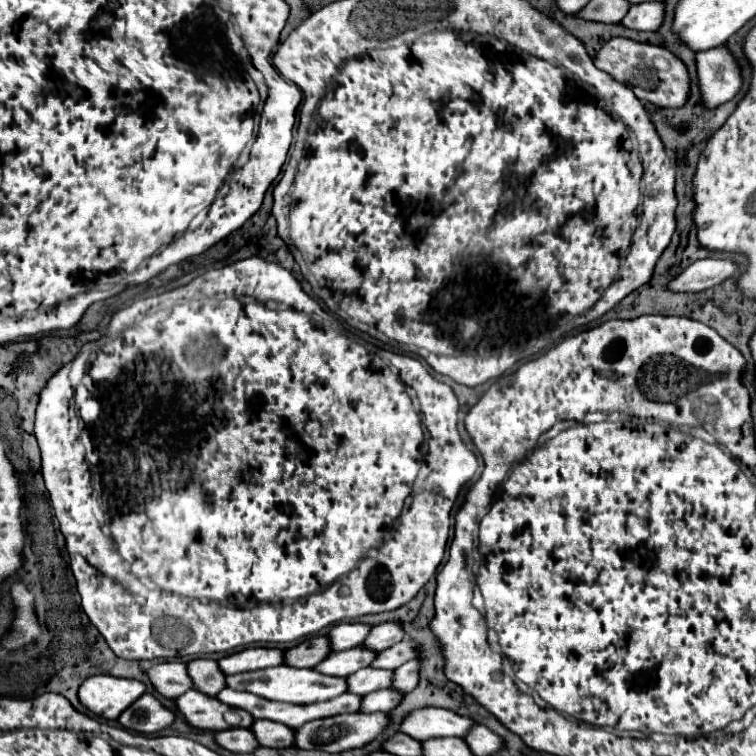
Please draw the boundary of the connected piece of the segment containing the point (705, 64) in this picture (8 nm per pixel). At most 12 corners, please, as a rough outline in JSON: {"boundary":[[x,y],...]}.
{"boundary":[[725,47],[697,55],[701,105],[733,99],[739,67]]}

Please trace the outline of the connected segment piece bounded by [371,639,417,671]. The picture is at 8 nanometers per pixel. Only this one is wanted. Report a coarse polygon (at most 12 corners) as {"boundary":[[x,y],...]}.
{"boundary":[[409,639],[379,651],[371,667],[393,671],[415,659]]}

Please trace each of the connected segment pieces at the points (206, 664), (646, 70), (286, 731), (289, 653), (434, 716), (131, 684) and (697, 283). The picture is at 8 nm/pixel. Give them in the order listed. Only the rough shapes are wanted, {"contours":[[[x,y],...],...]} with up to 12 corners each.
{"contours":[[[211,659],[189,661],[193,687],[205,695],[225,689],[225,675]],[[615,37],[593,61],[645,103],[679,107],[687,67],[659,45]],[[257,719],[251,725],[261,747],[291,747],[291,727]],[[311,637],[287,649],[289,667],[315,667],[331,651],[327,637]],[[439,707],[413,709],[399,731],[421,741],[463,737],[473,721]],[[93,675],[79,701],[115,721],[143,693],[141,681]],[[703,259],[667,283],[673,293],[699,293],[725,281],[737,265]]]}

